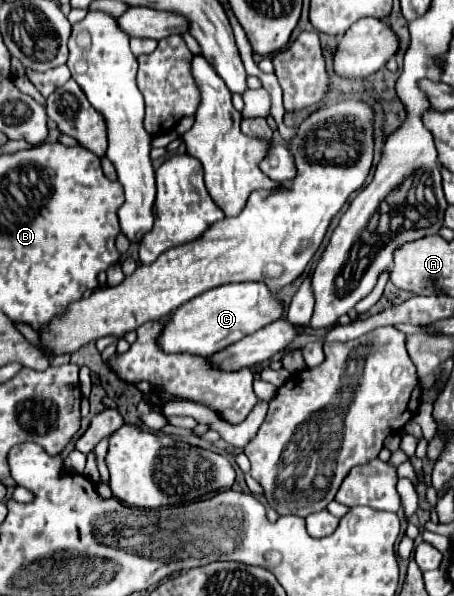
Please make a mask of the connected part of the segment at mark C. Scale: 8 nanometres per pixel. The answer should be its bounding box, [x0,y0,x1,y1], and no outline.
[159,282,283,356]

